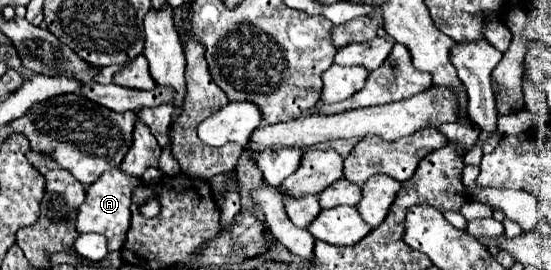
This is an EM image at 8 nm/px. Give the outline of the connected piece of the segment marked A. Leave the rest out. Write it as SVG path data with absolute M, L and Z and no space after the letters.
M119 167L105 171L105 175L101 175L87 189L85 201L79 207L77 229L81 233L83 231L95 231L95 233L105 235L109 239L109 251L121 249L123 239L125 239L125 231L131 227L131 199L133 199L133 191L135 191L135 187L139 187L139 183L141 183L141 179L123 173Z

